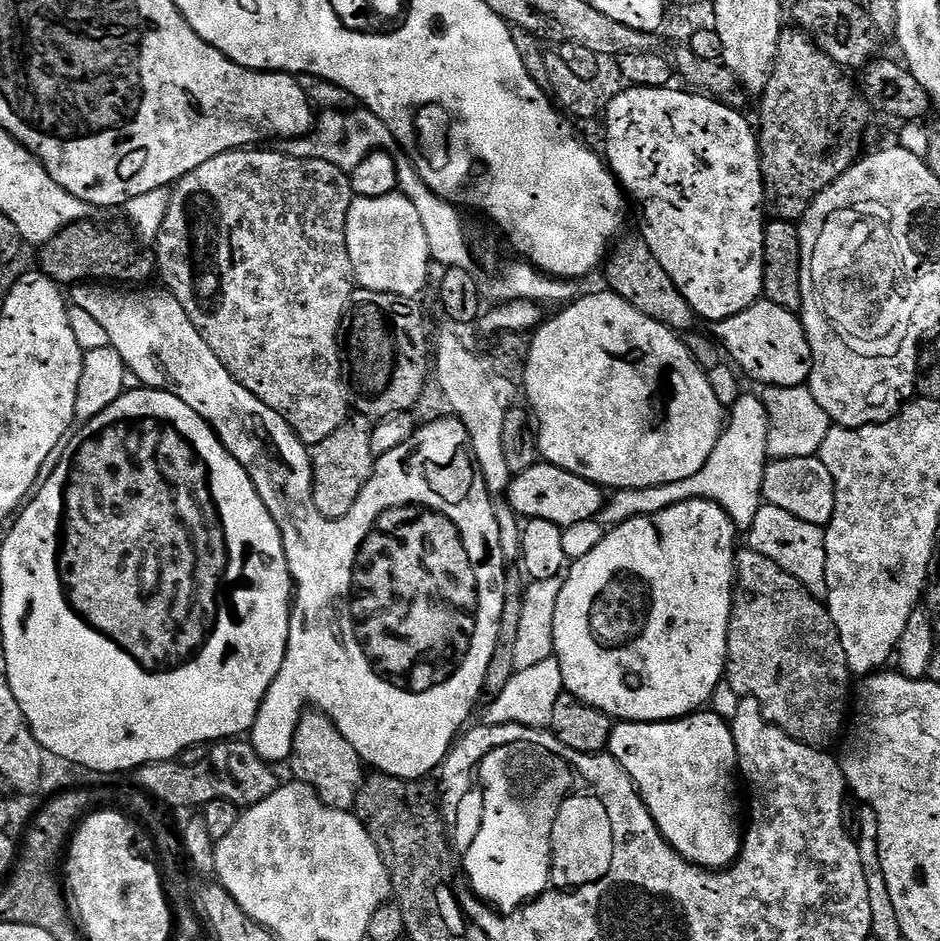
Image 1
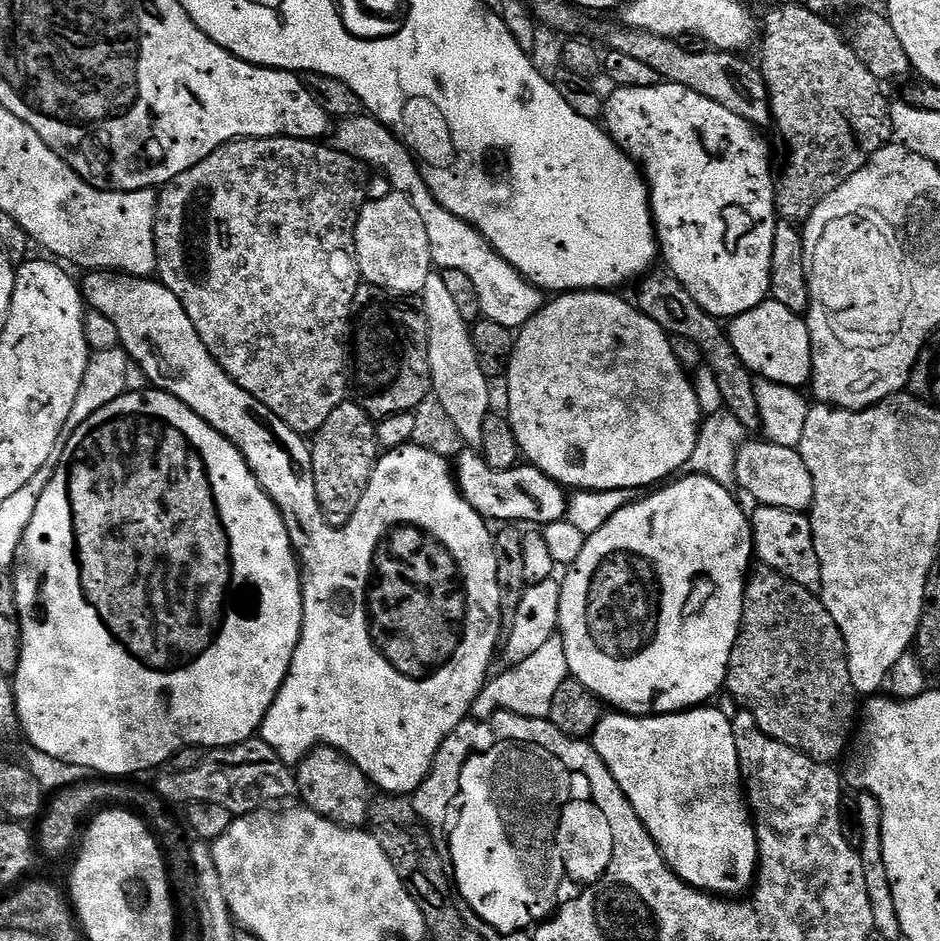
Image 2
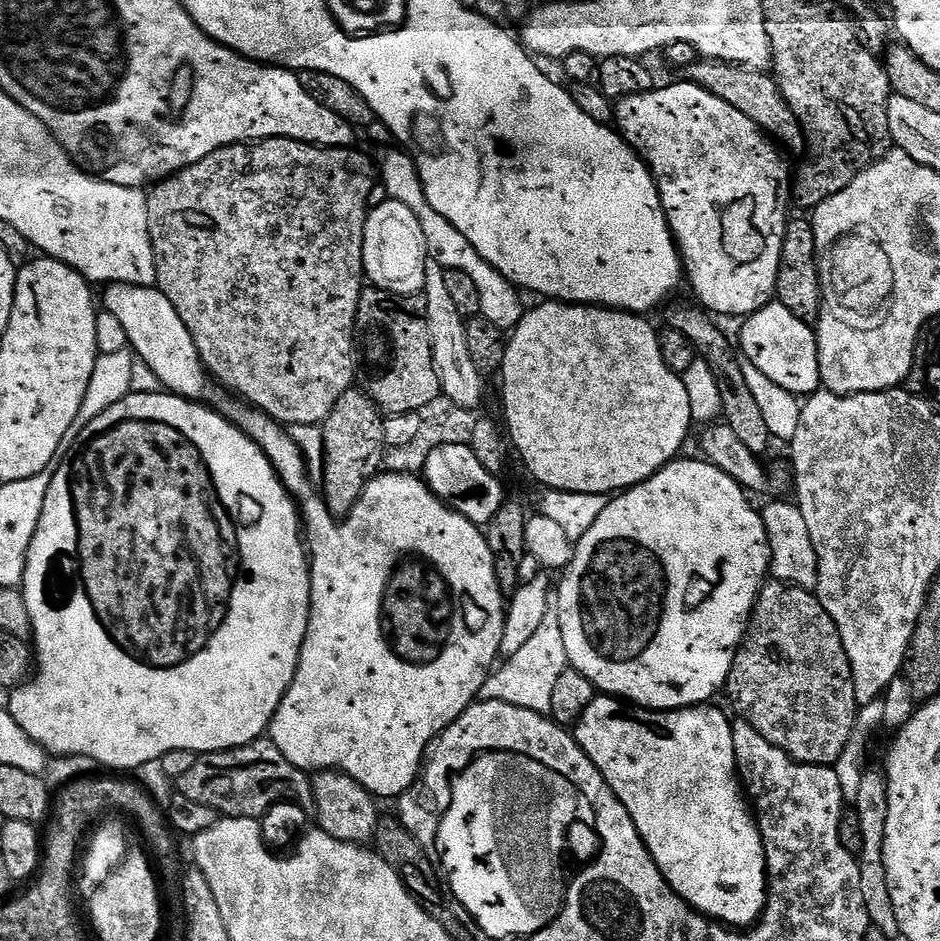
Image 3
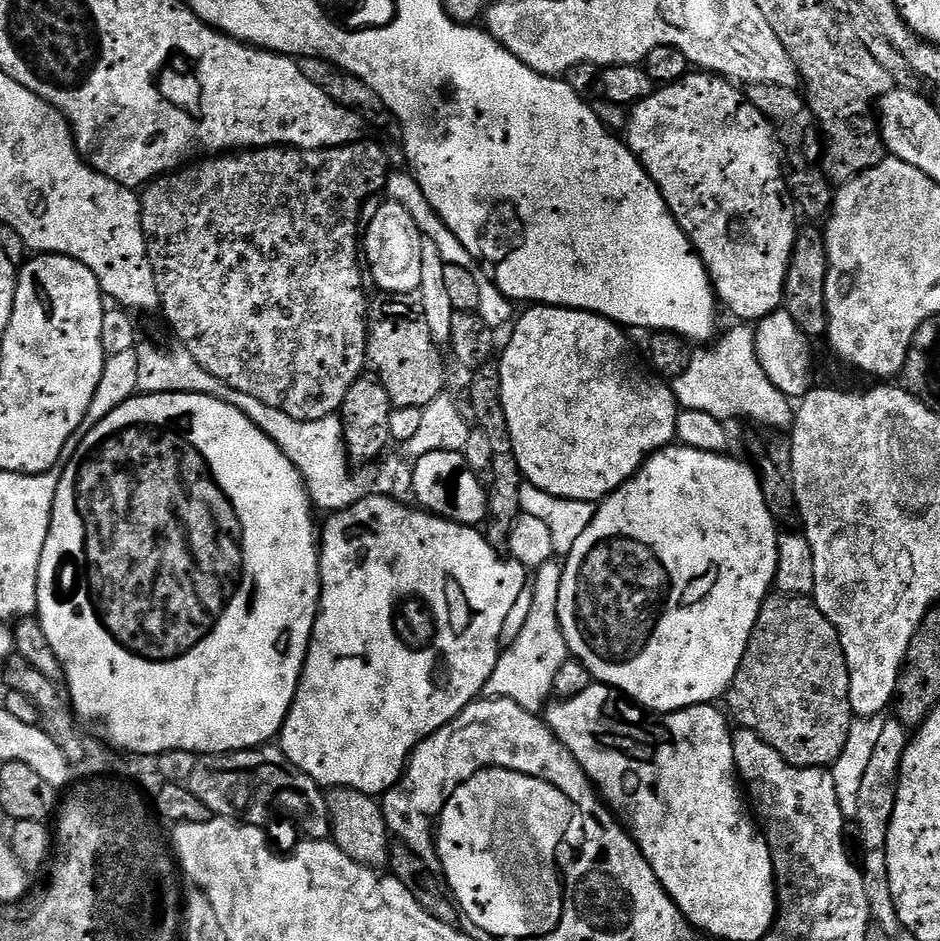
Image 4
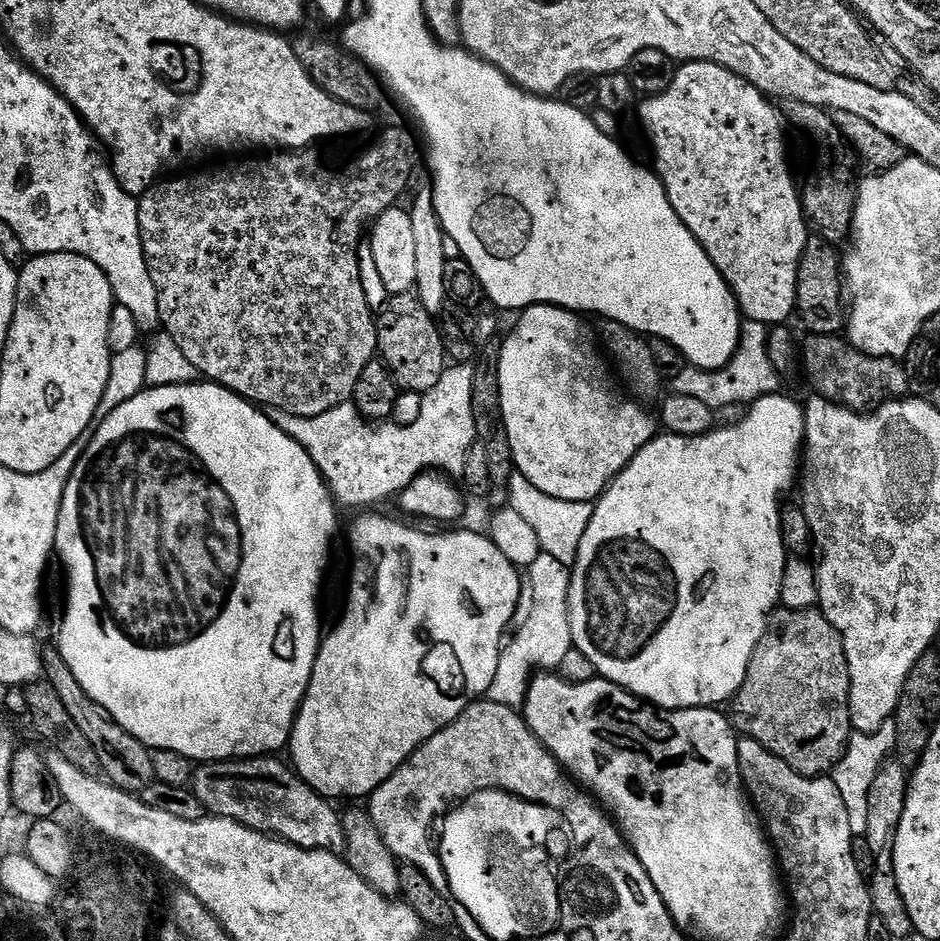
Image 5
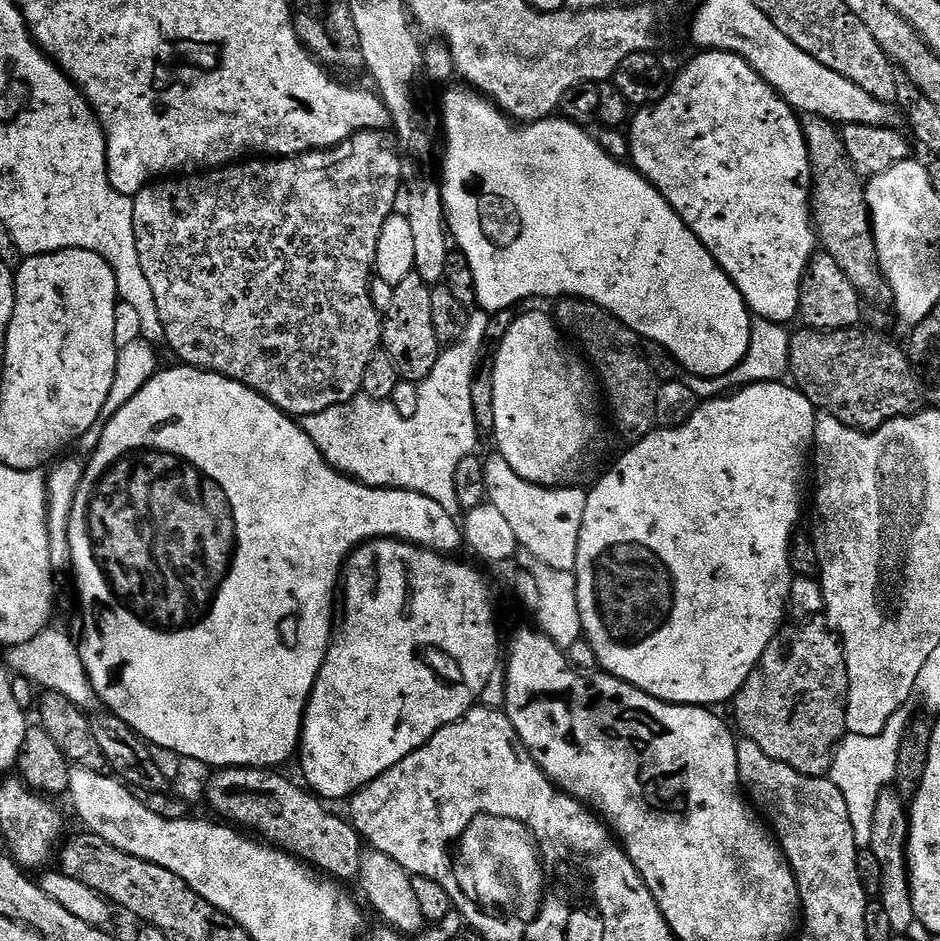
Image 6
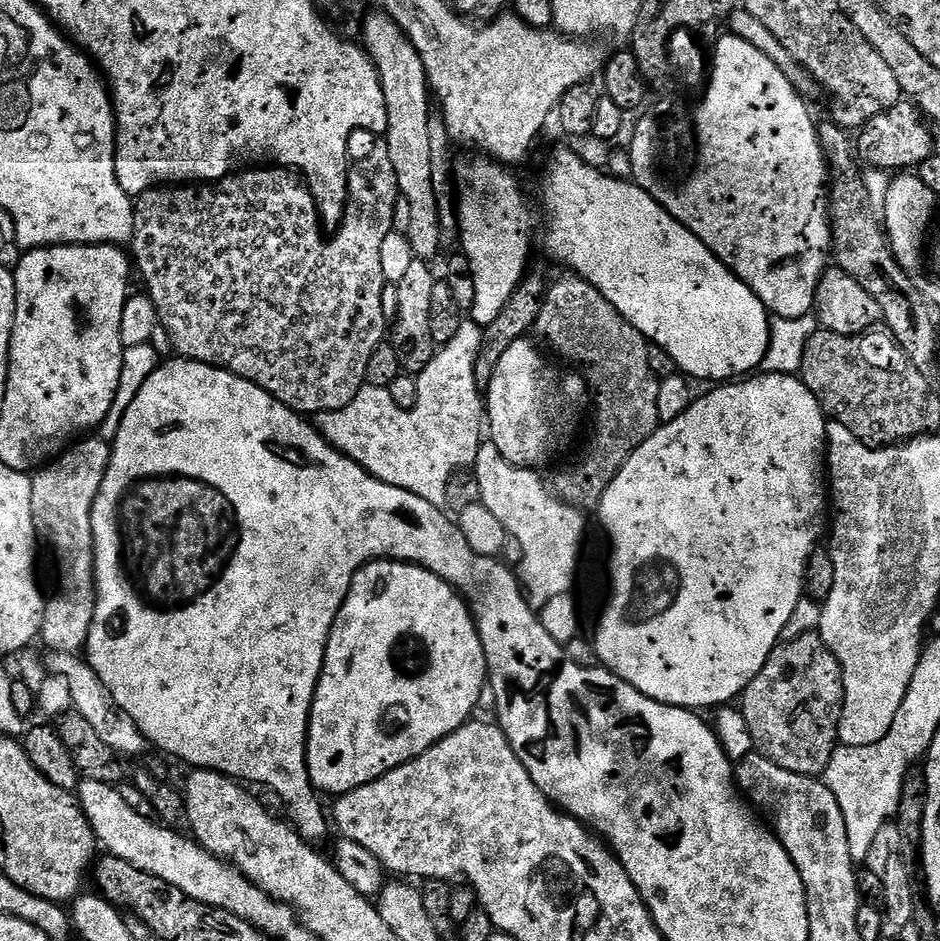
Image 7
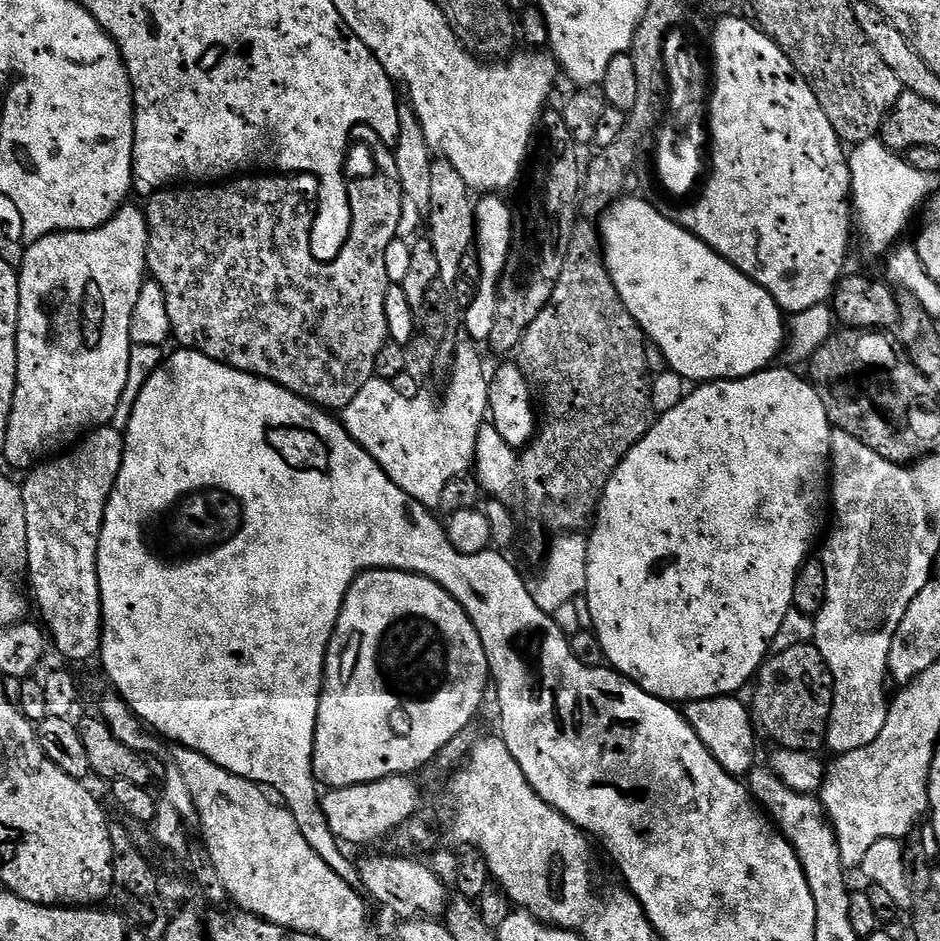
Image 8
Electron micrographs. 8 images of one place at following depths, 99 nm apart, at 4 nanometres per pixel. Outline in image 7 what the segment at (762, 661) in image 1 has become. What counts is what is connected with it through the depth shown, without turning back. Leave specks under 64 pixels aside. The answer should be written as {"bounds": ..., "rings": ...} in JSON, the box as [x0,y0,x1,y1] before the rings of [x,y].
{"bounds":[738,632,844,777],"rings":[[[807,632],[793,640],[784,640],[766,658],[766,666],[746,687],[738,700],[740,713],[750,726],[755,751],[770,762],[803,776],[823,777],[832,753],[838,747],[840,718],[844,714],[844,675],[838,658],[816,632]]]}

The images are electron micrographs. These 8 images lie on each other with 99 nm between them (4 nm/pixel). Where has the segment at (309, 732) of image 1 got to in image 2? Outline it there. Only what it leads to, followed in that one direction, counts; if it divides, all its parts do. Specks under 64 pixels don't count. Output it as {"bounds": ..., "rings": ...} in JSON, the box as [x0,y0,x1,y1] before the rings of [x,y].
{"bounds":[294,746,374,829],"rings":[[[321,746],[294,768],[296,791],[303,807],[344,828],[363,829],[368,823],[368,808],[374,799],[373,785],[337,748]]]}

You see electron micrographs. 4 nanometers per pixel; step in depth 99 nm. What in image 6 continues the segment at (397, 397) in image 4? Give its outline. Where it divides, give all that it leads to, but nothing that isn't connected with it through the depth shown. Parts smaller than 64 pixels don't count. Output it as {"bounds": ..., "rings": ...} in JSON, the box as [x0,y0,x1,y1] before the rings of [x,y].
{"bounds":[382,274,442,382],"rings":[[[413,274],[402,278],[402,282],[394,285],[391,292],[392,297],[388,300],[388,309],[385,307],[382,312],[382,351],[388,355],[390,362],[394,362],[401,381],[419,382],[432,373],[436,359],[440,357],[442,351],[442,346],[434,334],[434,318],[430,318],[432,288],[425,284],[420,276]]]}

